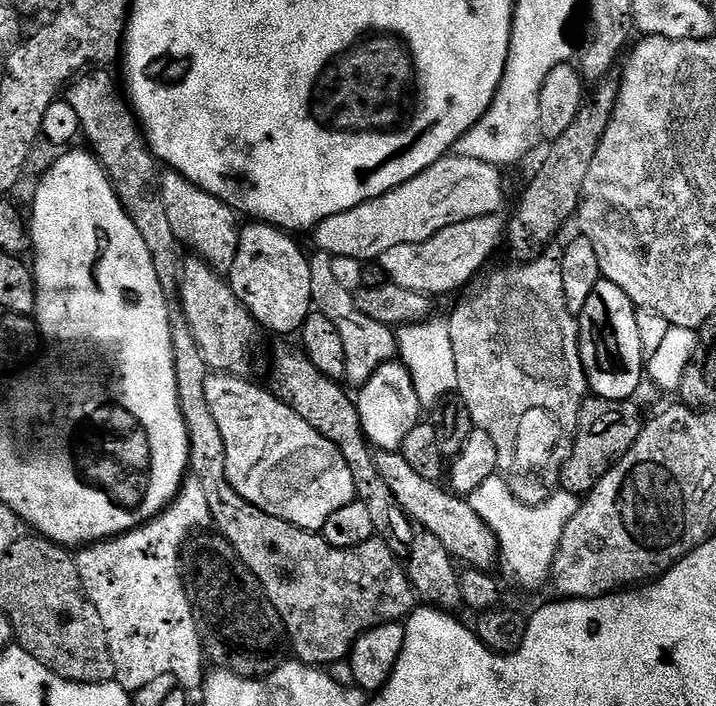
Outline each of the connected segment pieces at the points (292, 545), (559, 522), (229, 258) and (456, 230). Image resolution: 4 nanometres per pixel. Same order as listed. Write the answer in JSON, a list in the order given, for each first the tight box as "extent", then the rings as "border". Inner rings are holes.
[{"extent":[168,302,418,667],"border":[[[178,302],[168,305],[170,314],[171,340],[174,342],[175,377],[178,378],[179,405],[182,406],[183,417],[186,418],[191,452],[188,459],[189,477],[200,481],[204,488],[216,528],[219,529],[248,571],[256,578],[257,585],[264,597],[271,602],[274,610],[278,610],[284,623],[287,643],[296,654],[295,659],[312,667],[329,667],[340,660],[348,660],[352,647],[363,633],[386,623],[403,621],[418,608],[418,597],[412,584],[408,581],[408,573],[404,570],[398,557],[390,550],[385,540],[374,538],[370,542],[362,542],[362,546],[354,548],[335,548],[324,540],[323,535],[295,528],[292,524],[282,522],[262,511],[256,510],[246,502],[232,487],[226,478],[226,450],[222,440],[222,432],[218,422],[207,405],[204,386],[210,369],[198,344],[194,340],[193,331],[186,320],[184,308]]]},{"extent":[470,474,582,588],"border":[[[497,474],[490,477],[486,482],[482,482],[482,486],[478,486],[478,490],[471,492],[470,503],[472,509],[484,519],[486,526],[490,526],[490,530],[495,534],[496,540],[500,544],[498,560],[502,568],[504,564],[505,570],[518,583],[525,584],[528,588],[540,588],[543,584],[547,585],[552,575],[552,563],[556,557],[556,551],[562,542],[562,534],[566,530],[570,518],[574,518],[574,514],[578,514],[582,503],[581,497],[576,496],[573,492],[557,490],[542,504],[523,504],[508,489],[507,479],[503,475]]]},{"extent":[160,171,241,274],"border":[[[165,171],[160,178],[160,189],[162,190],[162,202],[166,205],[166,219],[170,222],[170,230],[174,230],[177,240],[185,249],[193,248],[195,255],[204,260],[216,272],[221,274],[231,273],[234,266],[234,254],[238,254],[238,242],[240,241],[241,225],[236,224],[237,213],[232,207],[199,188],[194,182],[190,182],[181,172]]]},{"extent":[378,215,506,298],"border":[[[503,215],[470,218],[470,222],[458,222],[454,226],[446,226],[446,230],[438,230],[438,234],[434,234],[434,238],[426,238],[426,242],[394,246],[380,256],[378,263],[386,270],[391,283],[439,298],[447,292],[466,287],[491,258],[492,251],[499,244],[501,247],[505,236],[506,220]]]}]

